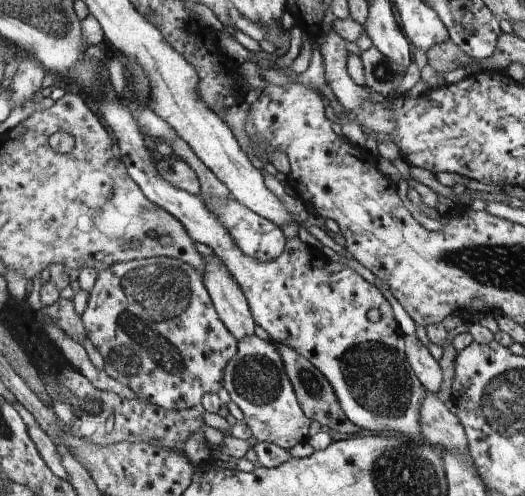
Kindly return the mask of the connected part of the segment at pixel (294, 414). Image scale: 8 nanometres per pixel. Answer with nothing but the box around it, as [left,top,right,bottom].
[223,334,310,451]

